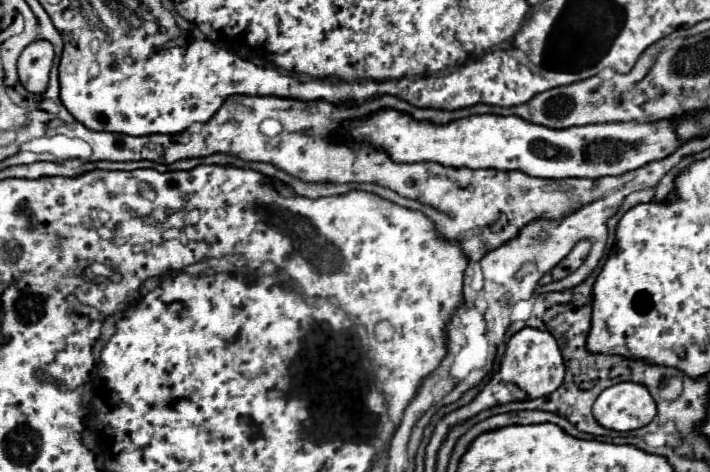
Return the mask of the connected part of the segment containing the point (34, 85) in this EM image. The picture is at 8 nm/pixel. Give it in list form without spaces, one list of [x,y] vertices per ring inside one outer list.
[[[39,40],[39,44],[29,44],[25,52],[21,52],[17,68],[19,80],[25,90],[33,94],[43,94],[49,84],[49,72],[53,66],[53,46],[47,40]]]

